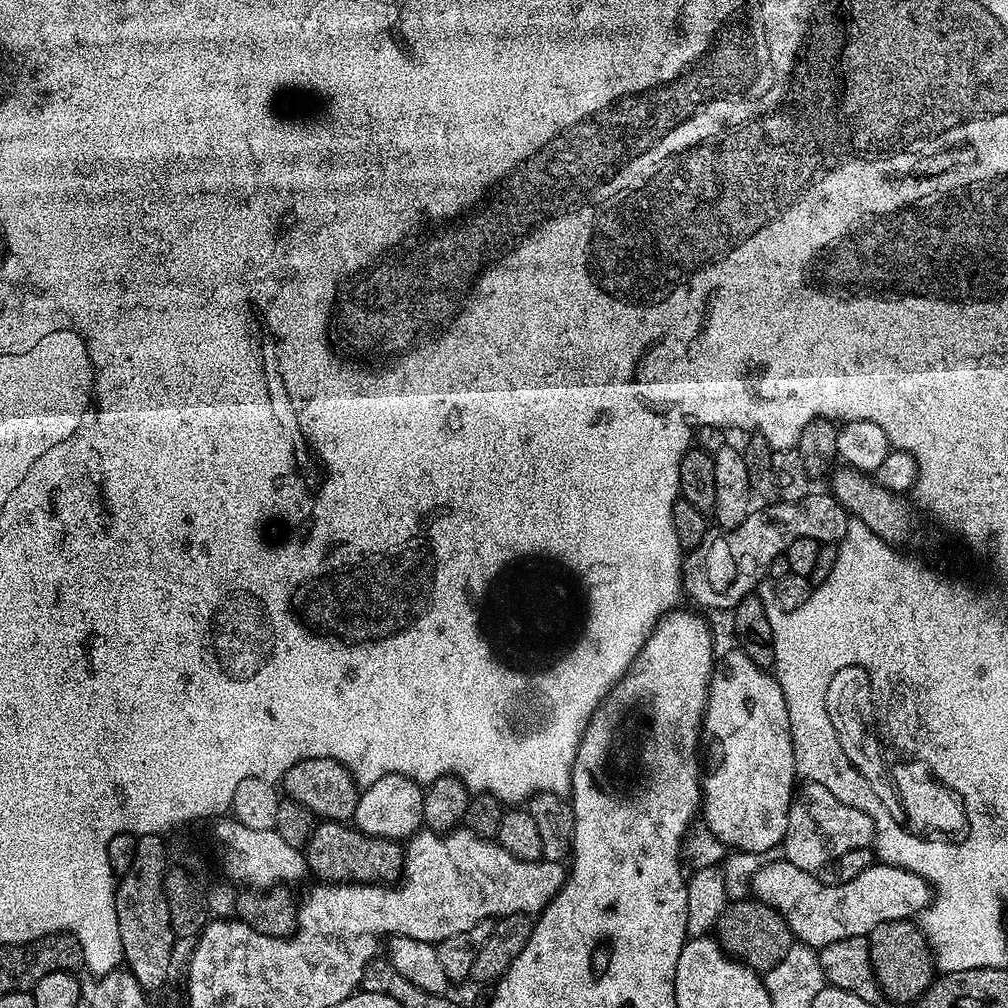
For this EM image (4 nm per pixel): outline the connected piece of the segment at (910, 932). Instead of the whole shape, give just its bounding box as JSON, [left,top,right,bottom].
[870,919,933,1004]

